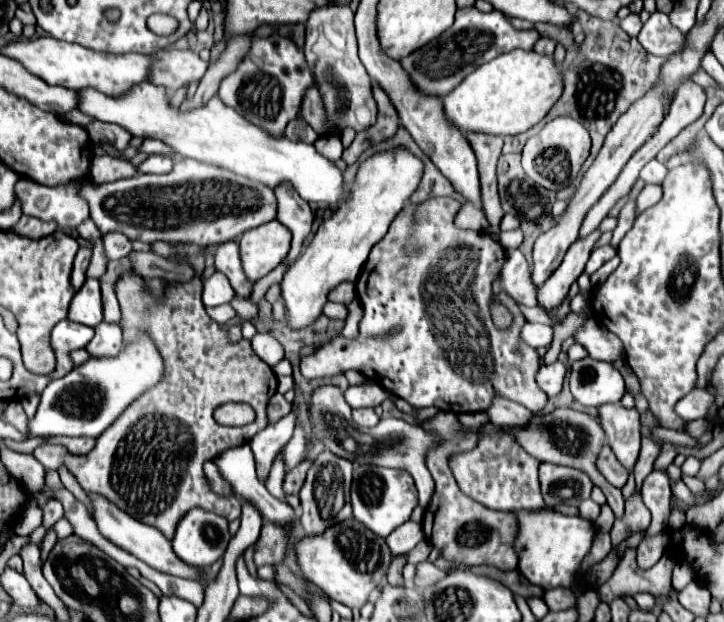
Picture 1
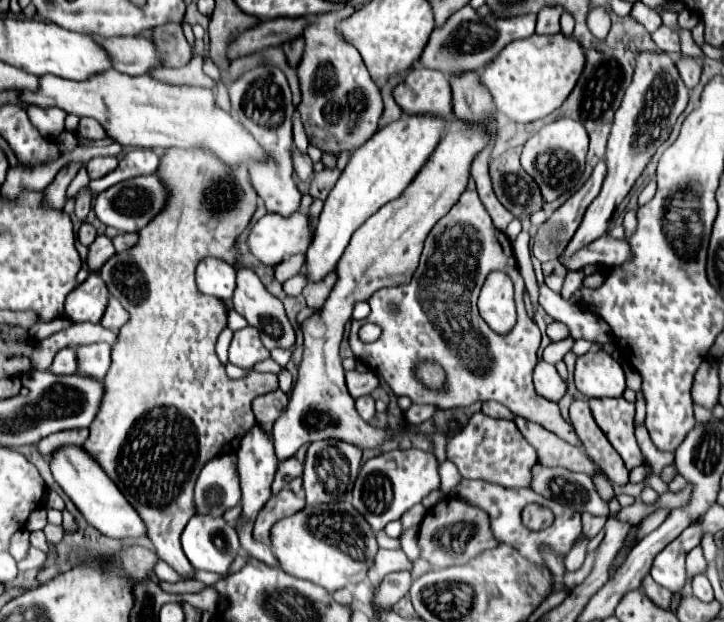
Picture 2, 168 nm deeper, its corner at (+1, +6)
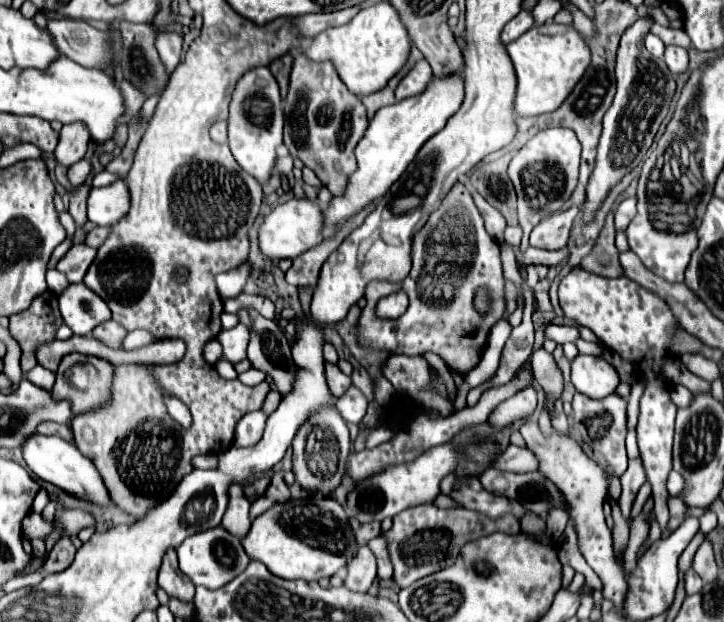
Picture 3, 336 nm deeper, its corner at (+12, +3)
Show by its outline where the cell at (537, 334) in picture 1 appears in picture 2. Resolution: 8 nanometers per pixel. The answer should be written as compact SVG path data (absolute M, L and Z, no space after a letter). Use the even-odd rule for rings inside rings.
M553 321L553 323L549 323L549 325L547 325L547 335L549 335L549 339L551 339L551 341L567 339L567 325Z

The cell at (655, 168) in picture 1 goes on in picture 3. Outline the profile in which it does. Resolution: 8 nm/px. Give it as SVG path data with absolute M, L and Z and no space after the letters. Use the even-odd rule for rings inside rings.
M626 198L624 202L620 202L616 212L616 230L624 230L634 218L634 214L636 214L636 198Z

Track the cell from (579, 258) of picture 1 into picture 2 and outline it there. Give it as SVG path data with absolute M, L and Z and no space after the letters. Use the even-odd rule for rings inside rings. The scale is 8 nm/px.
M643 51L635 59L635 73L633 81L625 91L623 103L615 113L613 129L607 141L607 151L605 151L605 163L607 163L607 175L603 179L601 193L597 199L587 207L585 217L573 235L571 243L567 245L565 253L571 255L583 245L599 239L601 235L607 233L609 219L615 211L615 207L627 197L651 157L655 155L657 147L667 141L677 117L683 113L689 101L689 89L683 87L683 81L679 77L679 71L673 63L673 59L667 53L651 53Z

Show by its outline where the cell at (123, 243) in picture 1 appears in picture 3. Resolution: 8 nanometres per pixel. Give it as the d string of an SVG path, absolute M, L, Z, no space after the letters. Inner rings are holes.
M76 244L66 252L66 256L58 262L56 268L64 272L70 282L82 282L94 258L96 258L96 248L90 248L86 244Z

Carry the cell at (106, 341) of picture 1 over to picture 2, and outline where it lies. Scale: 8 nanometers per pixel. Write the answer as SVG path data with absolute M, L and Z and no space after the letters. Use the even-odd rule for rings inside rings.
M91 343L77 349L77 373L103 381L111 365L111 347L107 343Z

